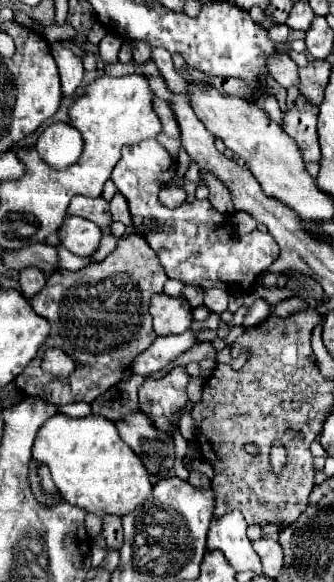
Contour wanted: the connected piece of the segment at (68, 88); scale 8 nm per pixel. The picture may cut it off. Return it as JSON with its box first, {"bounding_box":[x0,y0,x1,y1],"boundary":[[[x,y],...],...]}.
{"bounding_box":[49,41,83,97],"boundary":[[[59,41],[51,43],[49,47],[51,47],[51,55],[55,57],[55,63],[59,67],[63,95],[73,97],[83,79],[83,63],[71,53],[71,49],[63,47]]]}

